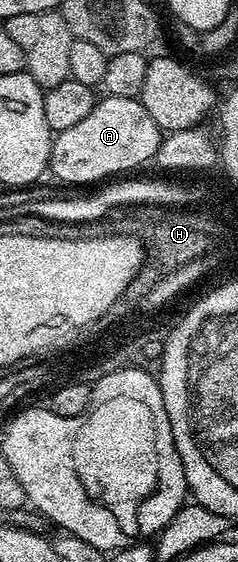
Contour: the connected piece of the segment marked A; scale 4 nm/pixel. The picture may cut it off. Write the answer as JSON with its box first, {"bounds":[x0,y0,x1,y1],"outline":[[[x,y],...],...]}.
{"bounds":[50,96,161,187],"outline":[[[104,96],[97,101],[90,116],[84,117],[71,128],[59,131],[53,137],[50,174],[60,184],[83,187],[87,187],[88,182],[100,184],[113,176],[139,171],[136,170],[139,166],[151,163],[160,147],[161,137],[160,126],[154,124],[154,116],[146,112],[139,98]]]}

